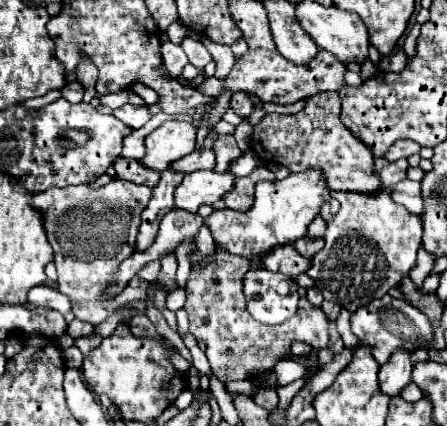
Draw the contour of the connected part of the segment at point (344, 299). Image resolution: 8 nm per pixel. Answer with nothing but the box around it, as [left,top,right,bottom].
[308,159,422,309]

